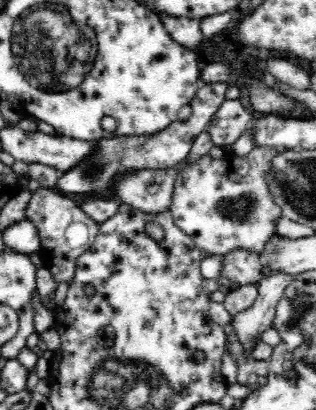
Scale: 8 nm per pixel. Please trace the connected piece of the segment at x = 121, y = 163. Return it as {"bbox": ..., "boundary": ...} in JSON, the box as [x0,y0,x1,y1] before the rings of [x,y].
{"bbox":[55,82,231,193],"boundary":[[[215,82],[203,85],[196,91],[195,97],[190,101],[191,115],[186,120],[177,120],[168,125],[163,131],[151,135],[140,136],[106,136],[97,140],[99,146],[97,155],[85,159],[77,167],[67,173],[60,173],[55,191],[63,193],[111,193],[111,179],[120,171],[149,169],[168,169],[190,155],[195,138],[202,131],[208,129],[213,116],[219,106],[226,100],[225,93],[231,83]]]}

